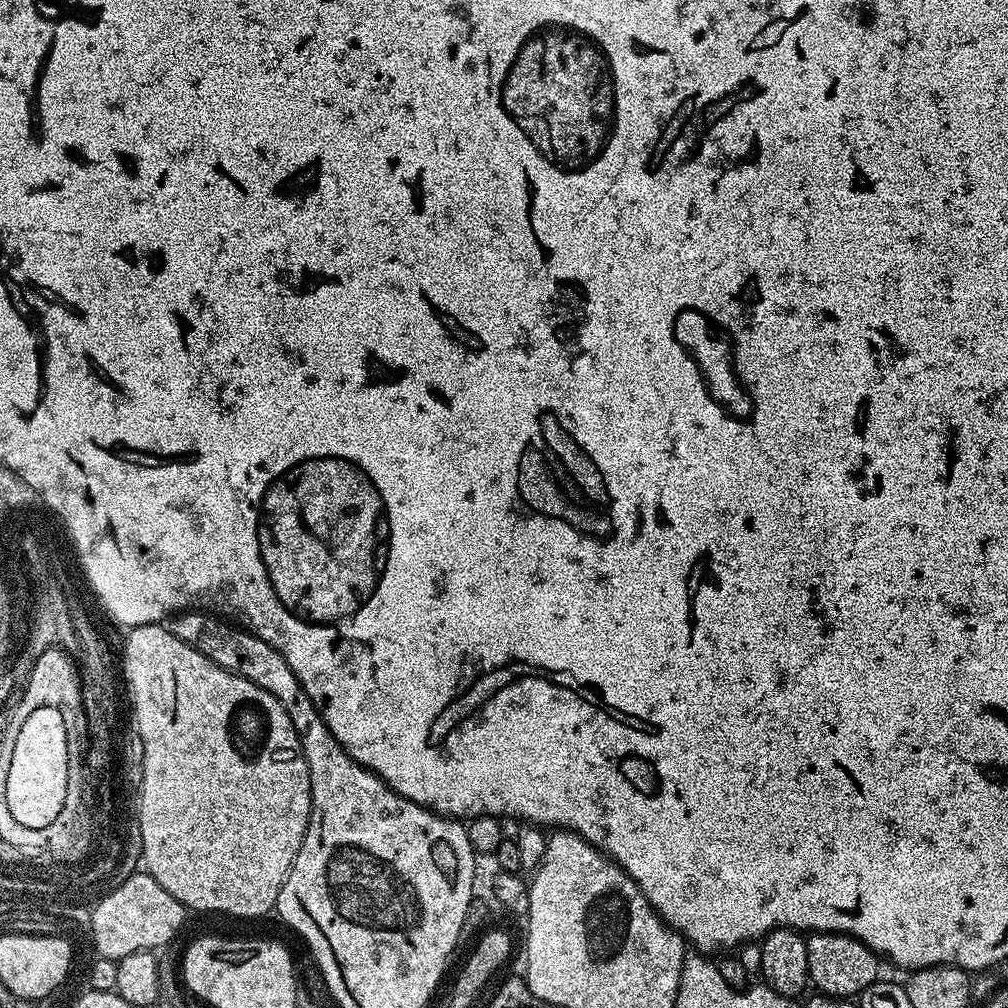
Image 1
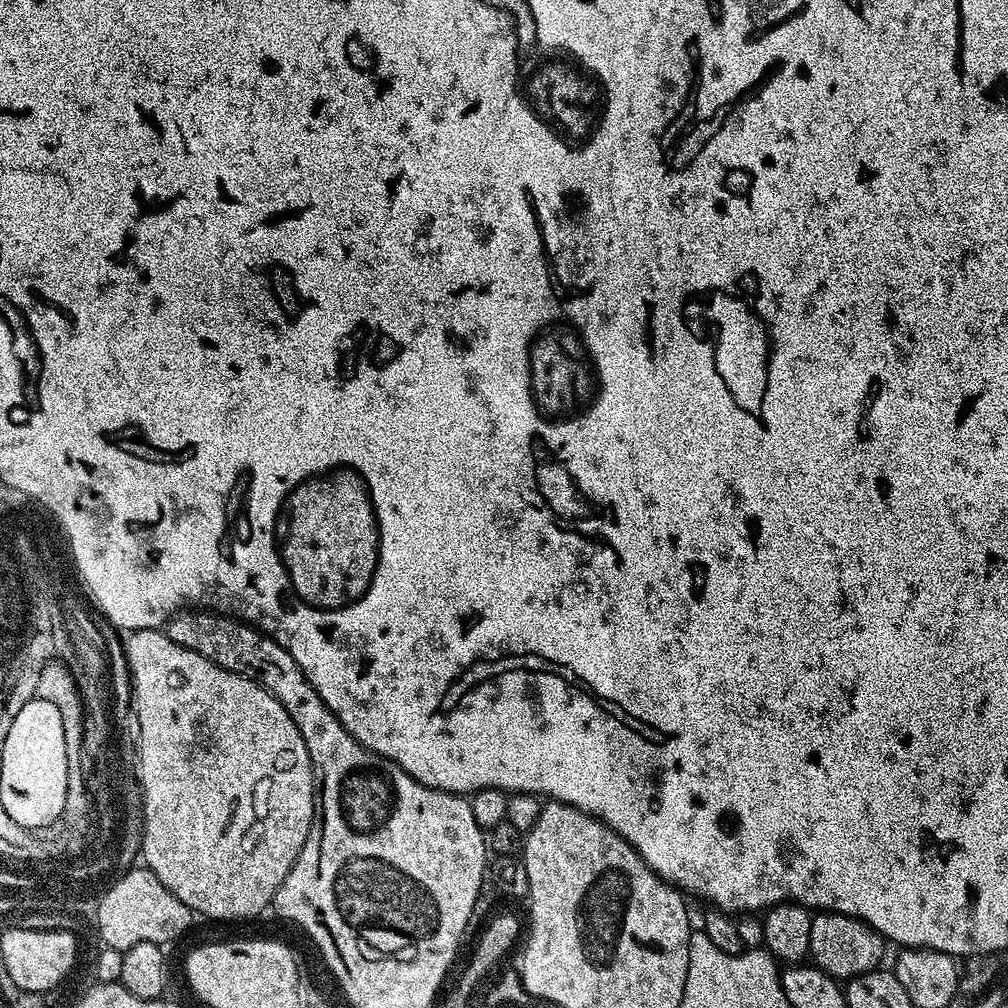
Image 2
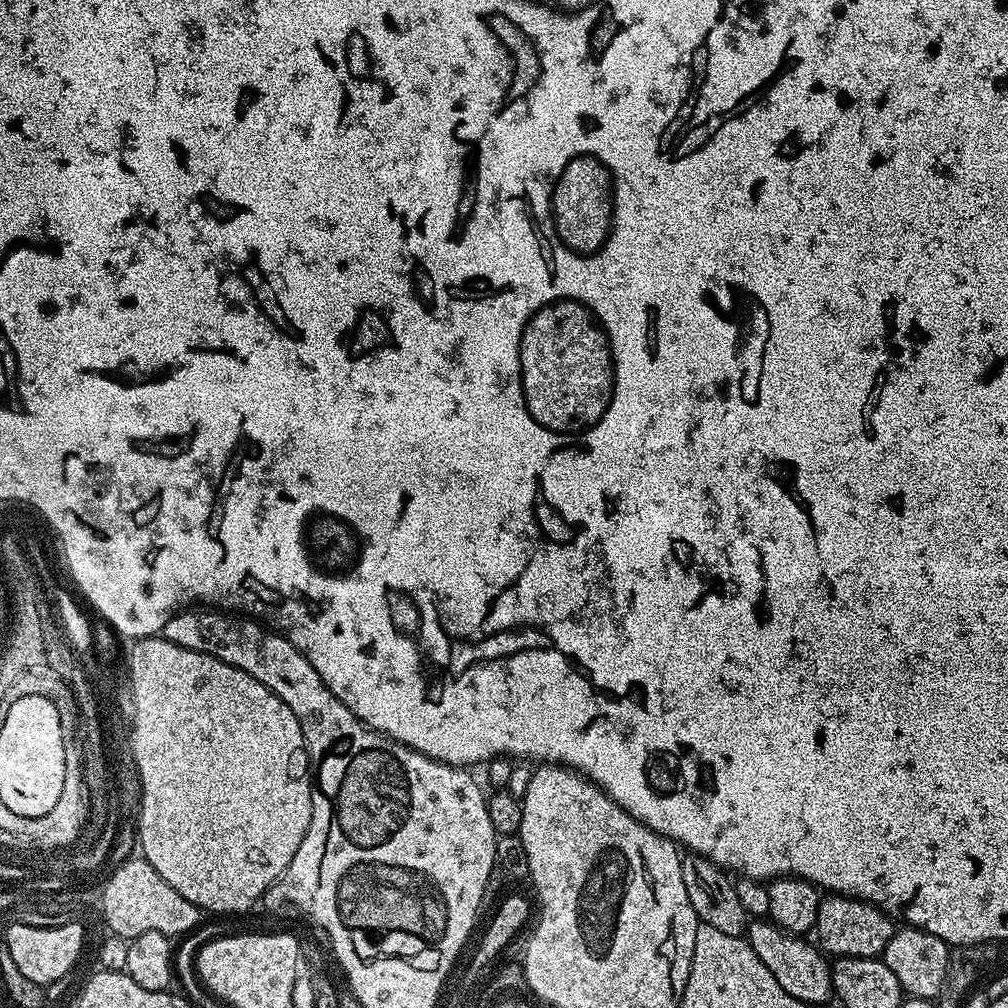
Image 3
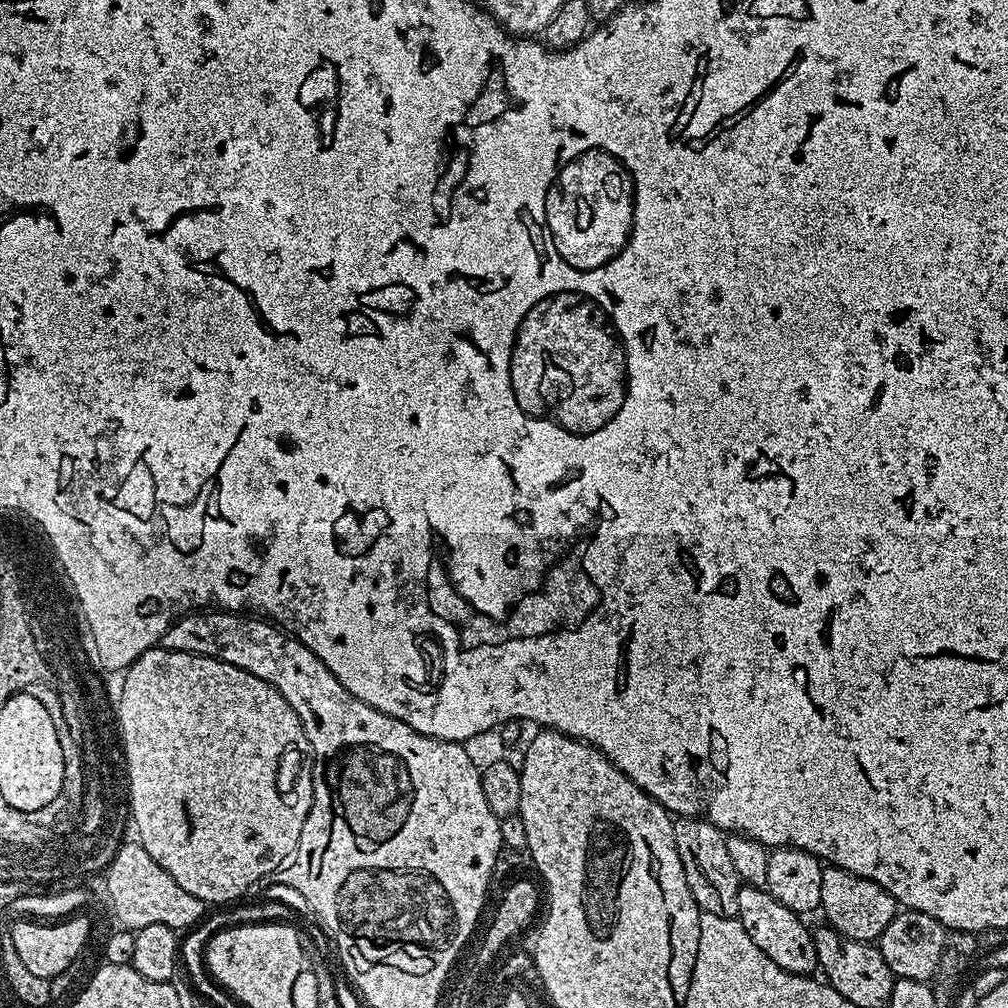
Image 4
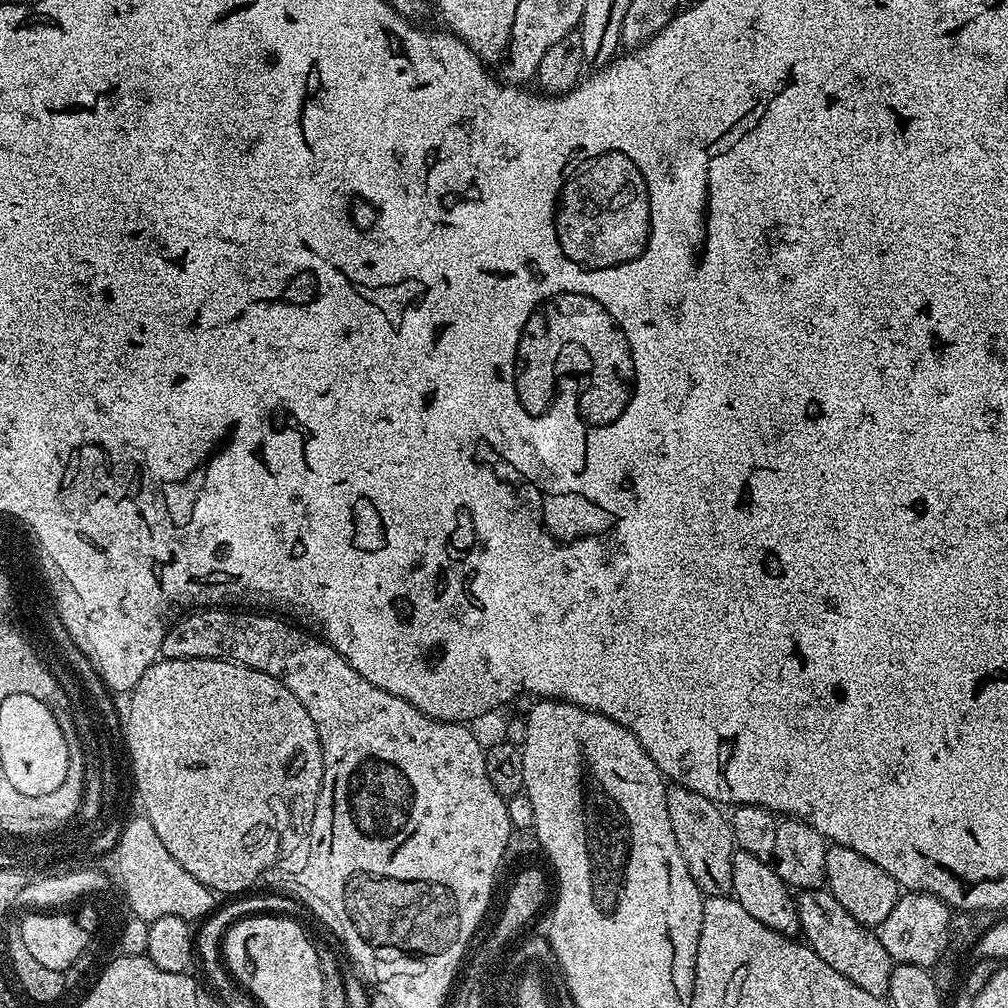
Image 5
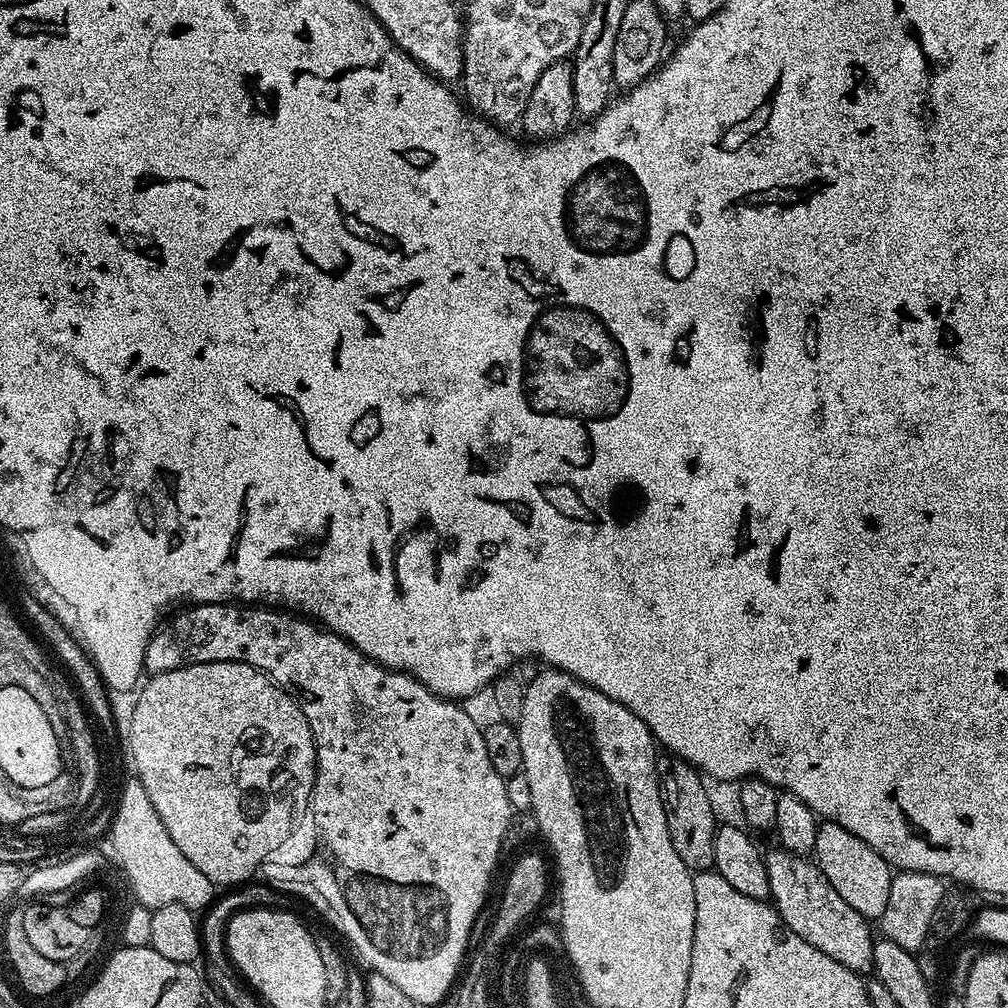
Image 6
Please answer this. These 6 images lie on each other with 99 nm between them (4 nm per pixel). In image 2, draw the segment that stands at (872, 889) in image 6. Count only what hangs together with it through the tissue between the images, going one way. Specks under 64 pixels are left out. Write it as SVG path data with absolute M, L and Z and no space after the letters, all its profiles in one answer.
M821 911L813 915L808 956L811 963L824 971L827 976L847 982L853 980L855 976L879 969L880 959L884 956L884 947L886 947L884 937L858 918L843 916L841 912Z

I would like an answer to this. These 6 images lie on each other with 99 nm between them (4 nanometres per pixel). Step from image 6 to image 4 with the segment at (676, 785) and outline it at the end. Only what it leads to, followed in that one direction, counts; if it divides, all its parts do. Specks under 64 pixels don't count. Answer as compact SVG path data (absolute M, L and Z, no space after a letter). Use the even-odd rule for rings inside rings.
M677 817L673 821L672 833L691 896L700 911L718 914L719 917L737 917L737 898L742 881L730 859L723 832L703 817ZM700 878L707 884L699 884Z

